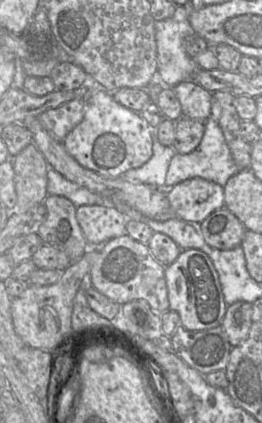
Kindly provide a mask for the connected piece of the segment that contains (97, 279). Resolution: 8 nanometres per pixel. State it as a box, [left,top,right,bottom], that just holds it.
[89,233,170,314]

